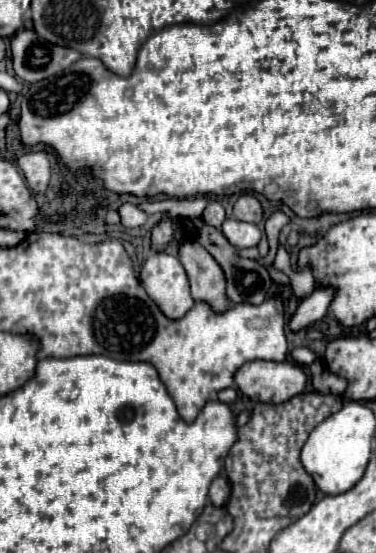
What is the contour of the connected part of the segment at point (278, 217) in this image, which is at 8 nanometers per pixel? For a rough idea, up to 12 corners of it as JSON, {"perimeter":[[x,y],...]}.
{"perimeter":[[282,211],[265,222],[269,253],[259,262],[263,266],[274,262],[281,229],[290,222]]}

